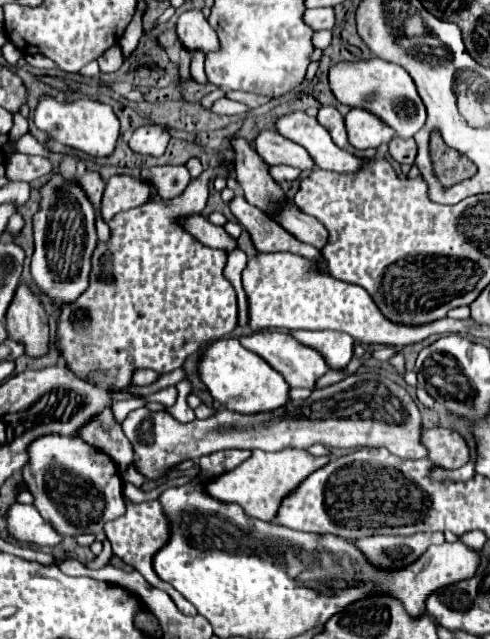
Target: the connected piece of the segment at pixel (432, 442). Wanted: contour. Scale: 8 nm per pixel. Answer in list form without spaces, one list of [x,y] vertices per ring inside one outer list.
[[[424,428],[422,444],[428,450],[428,458],[444,468],[460,468],[470,462],[468,442],[448,428]]]

